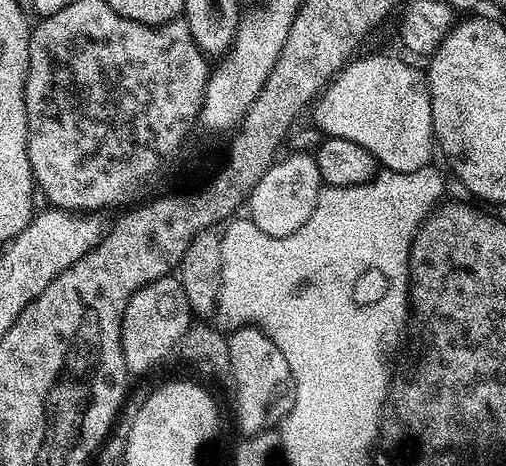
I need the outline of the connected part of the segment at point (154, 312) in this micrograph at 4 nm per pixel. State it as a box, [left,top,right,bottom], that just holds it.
[121,274,191,374]

